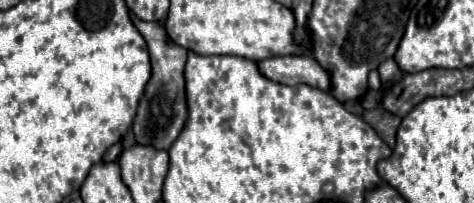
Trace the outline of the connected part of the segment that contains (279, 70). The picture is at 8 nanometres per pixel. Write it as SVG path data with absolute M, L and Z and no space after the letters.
M292 55L272 57L266 61L260 61L258 67L268 79L284 83L284 85L306 83L306 85L316 87L326 93L330 93L330 89L332 89L328 71L322 69L318 65L318 61L312 57L292 57Z

